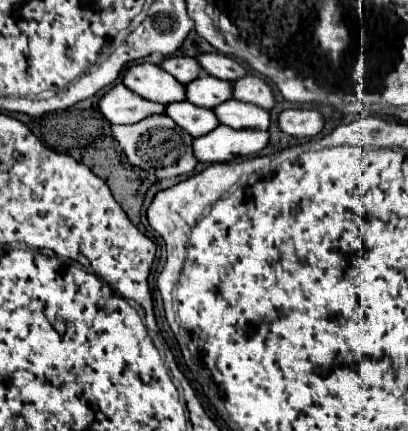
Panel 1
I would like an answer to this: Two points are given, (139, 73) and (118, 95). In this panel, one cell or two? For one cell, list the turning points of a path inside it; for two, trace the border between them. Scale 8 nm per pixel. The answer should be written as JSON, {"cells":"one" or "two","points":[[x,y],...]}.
{"cells":"two","points":[[122,83],[129,90],[137,94],[137,96],[165,105]]}

